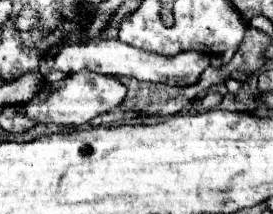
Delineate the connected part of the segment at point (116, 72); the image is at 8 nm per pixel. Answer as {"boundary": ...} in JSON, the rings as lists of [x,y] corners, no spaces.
{"boundary":[[[102,38],[66,46],[60,50],[60,54],[55,57],[54,61],[53,69],[64,72],[64,74],[92,70],[92,72],[108,74],[108,76],[134,76],[138,80],[164,82],[168,86],[192,86],[194,82],[198,82],[200,74],[210,66],[210,56],[196,52],[196,50],[184,50],[182,54],[176,54],[174,58],[164,58],[162,54],[154,54],[150,50],[138,50],[120,40],[102,40]]]}

